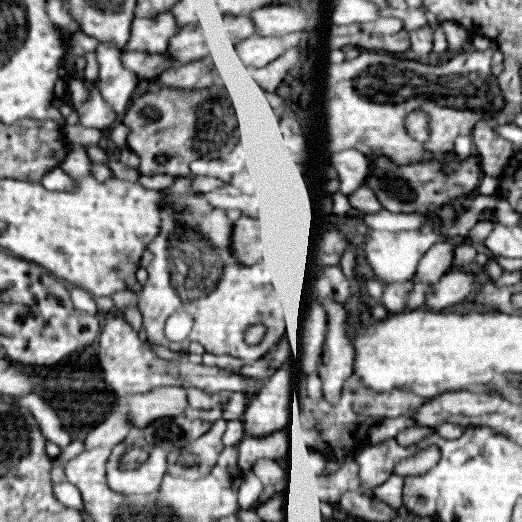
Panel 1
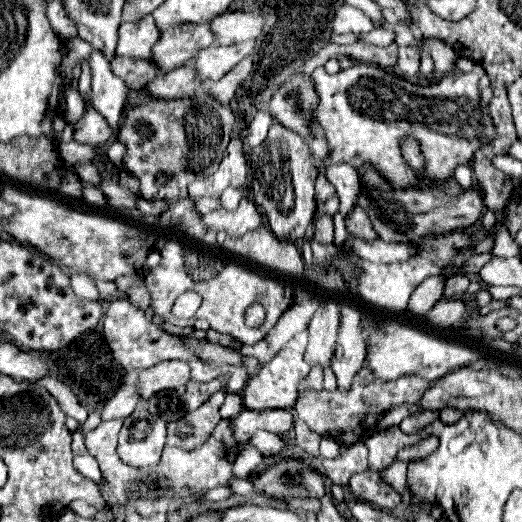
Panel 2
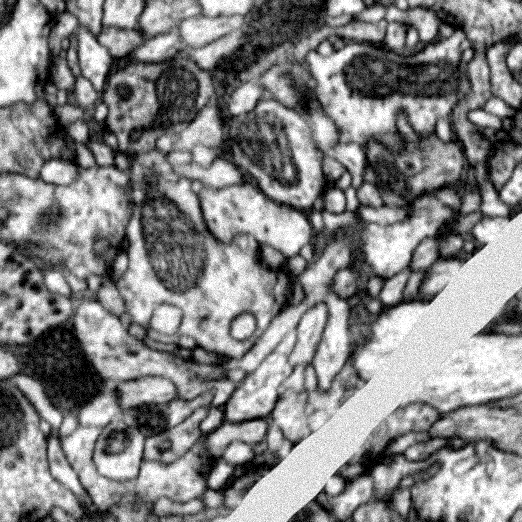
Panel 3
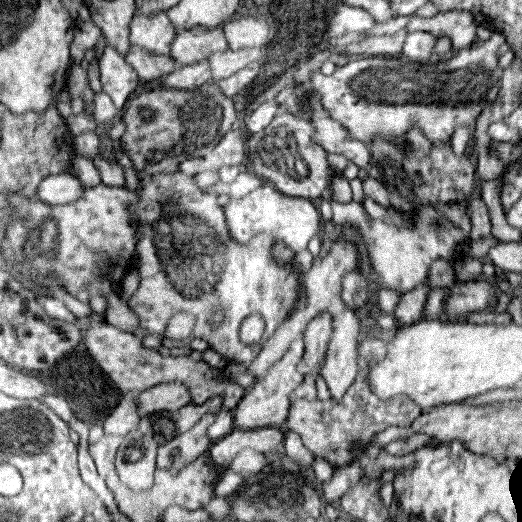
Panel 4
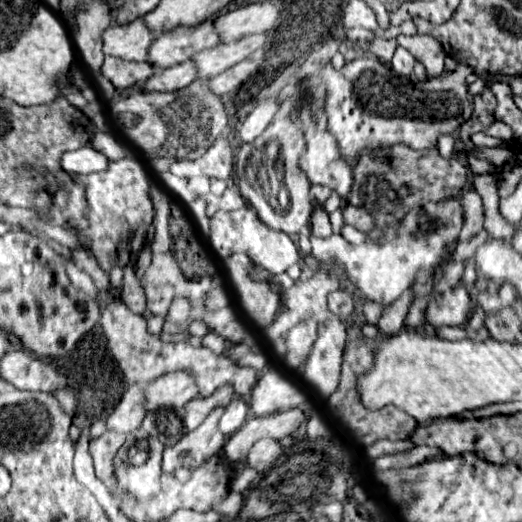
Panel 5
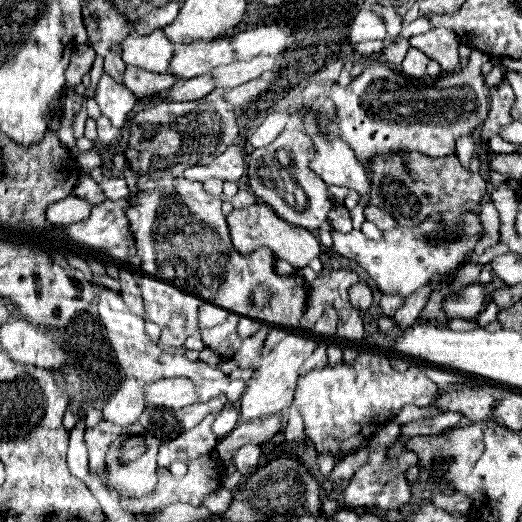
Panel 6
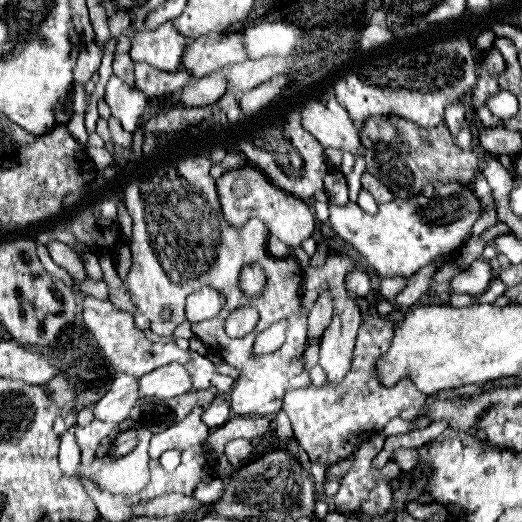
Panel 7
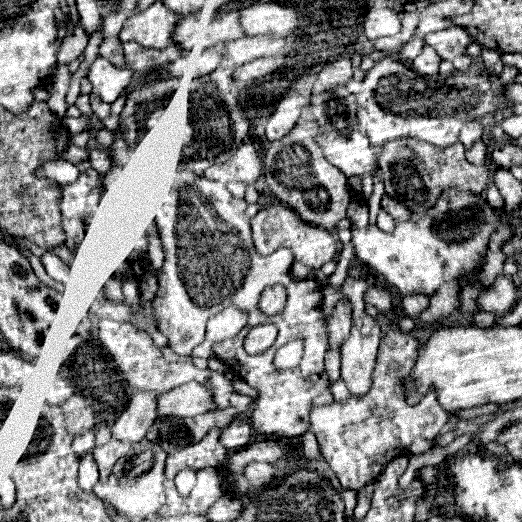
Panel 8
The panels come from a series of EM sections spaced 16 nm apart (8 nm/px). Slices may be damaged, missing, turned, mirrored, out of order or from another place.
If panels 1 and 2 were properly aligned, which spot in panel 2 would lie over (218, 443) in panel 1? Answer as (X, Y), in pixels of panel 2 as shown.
(214, 414)

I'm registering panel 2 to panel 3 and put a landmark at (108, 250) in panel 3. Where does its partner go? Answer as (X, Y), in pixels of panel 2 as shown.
(138, 249)

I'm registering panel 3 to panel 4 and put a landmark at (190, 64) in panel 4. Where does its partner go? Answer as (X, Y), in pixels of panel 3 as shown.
(161, 33)

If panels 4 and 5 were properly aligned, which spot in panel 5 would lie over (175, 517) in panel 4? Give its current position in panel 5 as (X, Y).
(184, 521)

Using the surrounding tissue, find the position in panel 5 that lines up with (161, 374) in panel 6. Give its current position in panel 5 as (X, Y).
(164, 368)

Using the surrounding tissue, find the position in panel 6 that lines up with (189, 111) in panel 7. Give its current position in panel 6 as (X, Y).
(177, 104)

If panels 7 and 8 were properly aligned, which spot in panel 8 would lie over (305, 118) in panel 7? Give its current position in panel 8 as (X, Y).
(329, 151)

